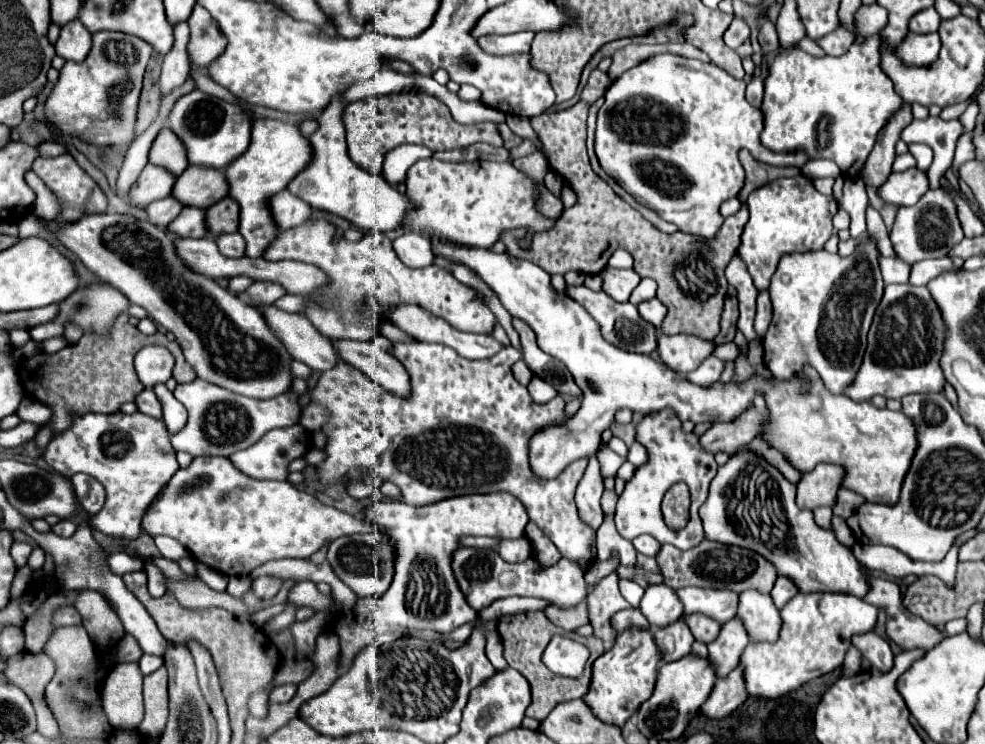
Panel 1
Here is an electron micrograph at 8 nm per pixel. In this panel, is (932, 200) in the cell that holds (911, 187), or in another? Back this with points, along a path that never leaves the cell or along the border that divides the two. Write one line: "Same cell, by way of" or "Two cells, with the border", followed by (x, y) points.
Two cells, with the border (897, 207), (910, 207), (916, 205), (917, 201), (919, 201), (919, 199), (922, 197), (922, 194), (925, 194), (930, 188)

